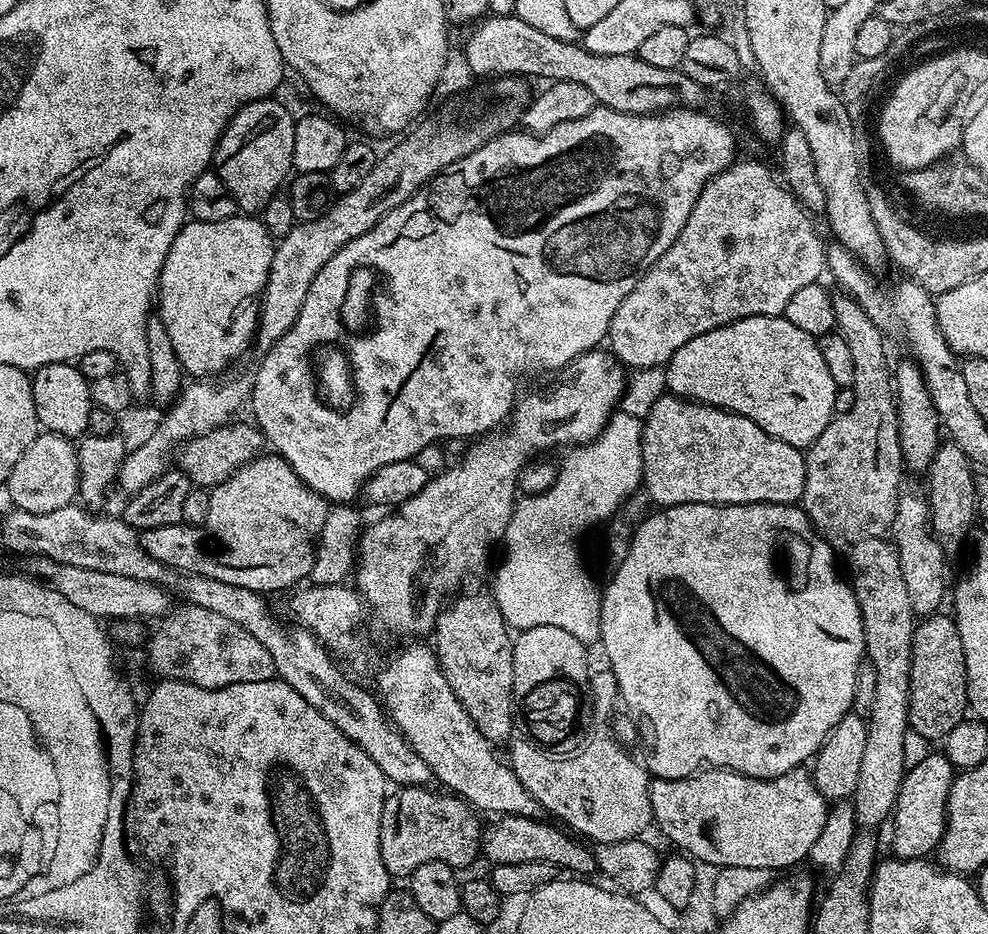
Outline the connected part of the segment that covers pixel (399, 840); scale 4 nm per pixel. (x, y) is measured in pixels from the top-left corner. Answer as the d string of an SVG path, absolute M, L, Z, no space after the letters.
M431 787L400 788L384 801L380 819L382 862L389 877L407 878L422 862L441 860L454 870L472 864L482 852L481 817L465 801L452 794L439 796Z

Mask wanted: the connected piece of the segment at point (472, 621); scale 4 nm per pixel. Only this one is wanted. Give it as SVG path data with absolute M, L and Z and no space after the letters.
M491 591L468 592L465 596L459 596L445 603L436 617L436 661L444 671L450 690L454 690L458 702L462 702L474 726L489 742L499 746L511 734L512 715L518 712L512 665L514 636L505 624Z

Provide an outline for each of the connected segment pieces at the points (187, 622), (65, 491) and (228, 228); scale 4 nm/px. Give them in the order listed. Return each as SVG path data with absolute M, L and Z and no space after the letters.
M187 603L175 610L169 611L155 625L156 633L151 633L147 641L148 664L157 672L157 677L166 680L185 680L188 684L202 686L203 688L225 688L231 684L242 682L266 682L276 676L276 667L262 642L254 638L246 630L242 630L230 618L222 618L222 614L214 614L214 610L196 608Z
M41 431L34 442L18 458L6 481L10 490L12 504L21 512L30 514L50 514L50 510L69 507L77 497L76 483L78 482L78 462L76 461L76 444L69 437L59 436L53 432Z
M237 214L226 218L222 222L202 222L192 220L185 223L180 233L174 238L170 246L170 254L166 254L166 262L160 271L160 282L158 285L158 315L160 321L166 326L166 334L170 334L170 342L174 346L174 354L178 354L178 362L181 369L192 378L216 378L221 375L244 351L253 347L256 339L256 330L260 322L260 301L264 294L264 287L270 274L272 265L272 253L274 241L272 235L266 230L263 219L252 214Z

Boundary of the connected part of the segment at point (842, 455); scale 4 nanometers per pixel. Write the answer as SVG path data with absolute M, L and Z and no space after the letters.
M836 294L832 302L835 331L846 338L854 361L854 406L850 406L848 412L833 415L826 430L822 430L804 452L806 482L802 507L846 569L864 627L866 659L874 662L874 670L878 670L874 710L870 710L866 718L866 751L862 754L854 801L857 826L880 828L889 823L896 810L906 771L906 734L910 730L908 707L914 615L907 602L892 540L896 504L902 493L900 427L896 424L894 372L890 364L888 368L888 352L884 349L885 333L852 296Z

